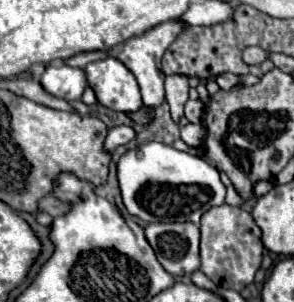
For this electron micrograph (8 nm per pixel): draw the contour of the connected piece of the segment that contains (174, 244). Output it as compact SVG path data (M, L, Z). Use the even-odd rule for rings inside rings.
M155 222L145 228L145 238L169 274L183 276L199 268L199 228L195 224Z

